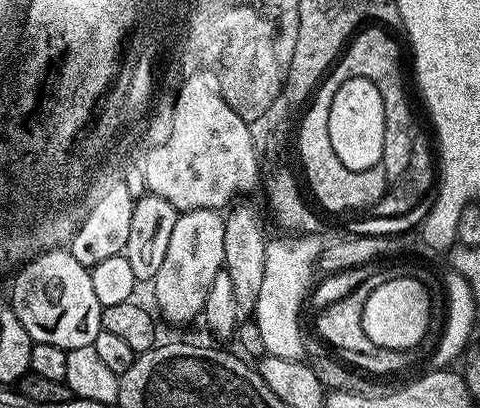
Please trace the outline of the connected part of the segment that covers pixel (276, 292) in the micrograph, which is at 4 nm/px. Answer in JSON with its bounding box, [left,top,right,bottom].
[252,233,322,359]

